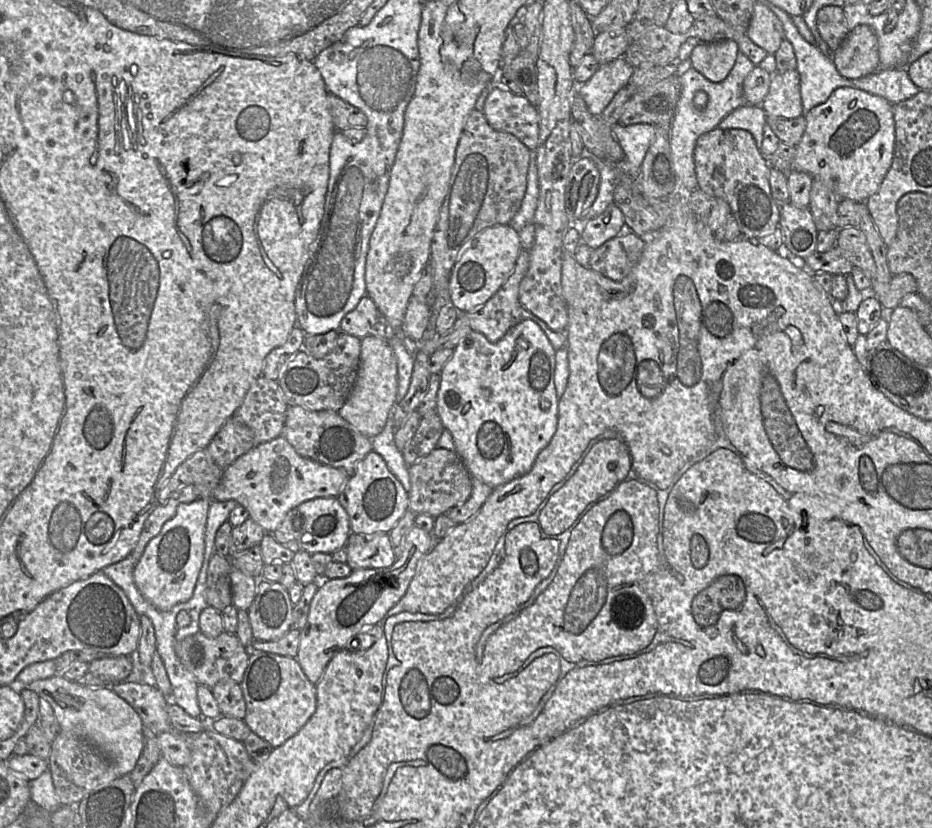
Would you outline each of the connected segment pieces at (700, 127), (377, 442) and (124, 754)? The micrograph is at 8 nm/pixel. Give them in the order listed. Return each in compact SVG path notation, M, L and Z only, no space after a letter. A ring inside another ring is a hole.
M739 52L732 70L721 82L708 80L694 68L680 75L680 96L670 123L670 152L675 171L681 178L685 191L691 193L692 190L698 189L693 158L697 139L702 134L718 128L720 122L730 112L747 105L743 95L743 83L755 67L756 65L749 58ZM698 91L704 91L708 95L708 102L703 110L696 109L693 104L693 98Z
M395 402L389 413L389 417L382 432L375 436L372 440L373 451L382 456L389 470L402 484L403 488L408 492L410 490L410 479L408 473L408 465L406 464L401 451L395 444L395 422L393 412L395 410Z
M55 675L31 682L23 689L36 692L40 699L47 701L53 709L61 729L76 734L98 749L111 762L118 776L129 775L135 768L144 747L144 725L134 708L118 696L110 685L89 687L77 681L67 680L62 675Z

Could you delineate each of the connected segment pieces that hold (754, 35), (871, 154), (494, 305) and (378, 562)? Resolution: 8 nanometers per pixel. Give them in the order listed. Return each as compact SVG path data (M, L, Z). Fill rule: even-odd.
M759 2L754 5L746 35L768 54L774 54L785 39L780 19Z
M851 87L834 90L824 103L813 107L803 115L806 120L806 128L800 142L796 145L796 153L790 169L806 172L812 178L819 180L840 201L850 200L865 203L879 189L893 160L895 149L893 105L885 98L864 90Z
M522 249L517 258L515 268L512 274L507 279L507 281L500 287L500 289L476 311L460 312L460 314L467 319L472 331L483 334L491 342L497 342L498 340L503 338L504 335L518 323L525 320L533 320L534 322L538 323L545 331L548 339L550 340L556 351L562 348L566 348L565 332L557 332L548 327L539 318L537 318L527 309L525 309L519 301L520 284L528 271L529 264L529 251Z
M351 533L343 549L345 562L353 570L386 568L395 560L395 547L386 533Z

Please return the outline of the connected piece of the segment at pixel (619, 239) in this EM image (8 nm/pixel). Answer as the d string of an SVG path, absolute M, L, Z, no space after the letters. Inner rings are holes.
M625 230L594 249L588 267L612 280L620 281L636 266L645 246L644 237Z

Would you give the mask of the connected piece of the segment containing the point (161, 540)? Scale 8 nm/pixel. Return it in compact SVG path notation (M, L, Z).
M198 499L180 504L175 515L167 521L157 536L146 545L133 571L134 582L143 596L156 608L170 610L173 606L188 601L194 592L205 555L205 530L211 500Z

